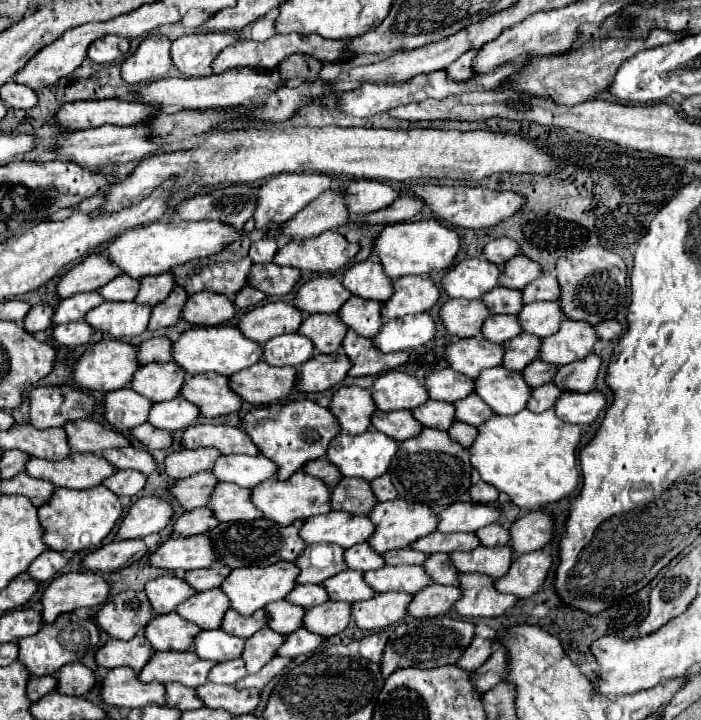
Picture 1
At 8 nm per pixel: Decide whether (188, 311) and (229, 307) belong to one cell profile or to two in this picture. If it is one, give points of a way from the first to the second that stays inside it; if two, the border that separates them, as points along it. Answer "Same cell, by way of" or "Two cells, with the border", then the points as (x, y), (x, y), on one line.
Same cell, by way of (225, 311)

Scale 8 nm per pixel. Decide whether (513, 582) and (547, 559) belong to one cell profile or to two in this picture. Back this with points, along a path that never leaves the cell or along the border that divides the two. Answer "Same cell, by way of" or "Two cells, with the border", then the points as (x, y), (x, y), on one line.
Same cell, by way of (527, 589)

